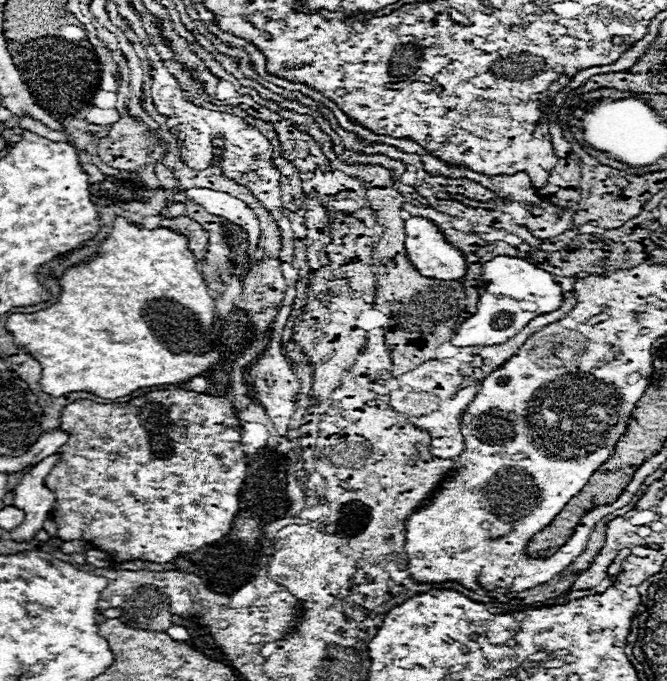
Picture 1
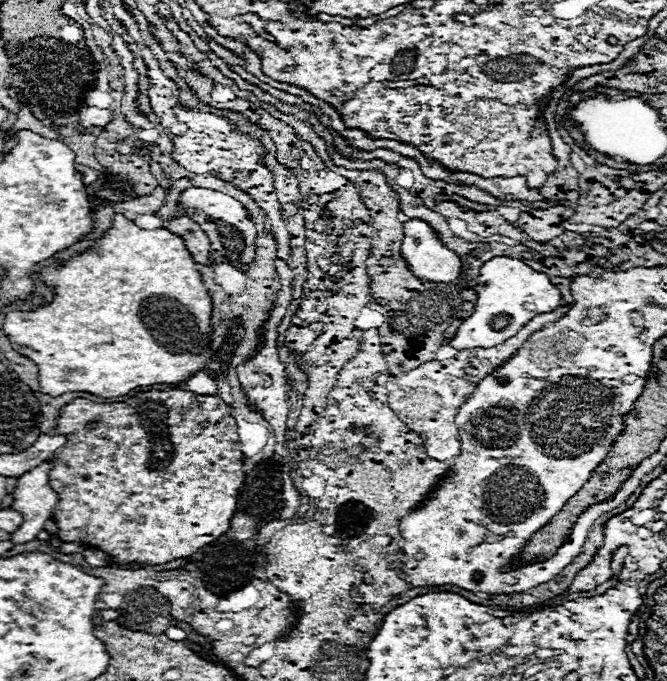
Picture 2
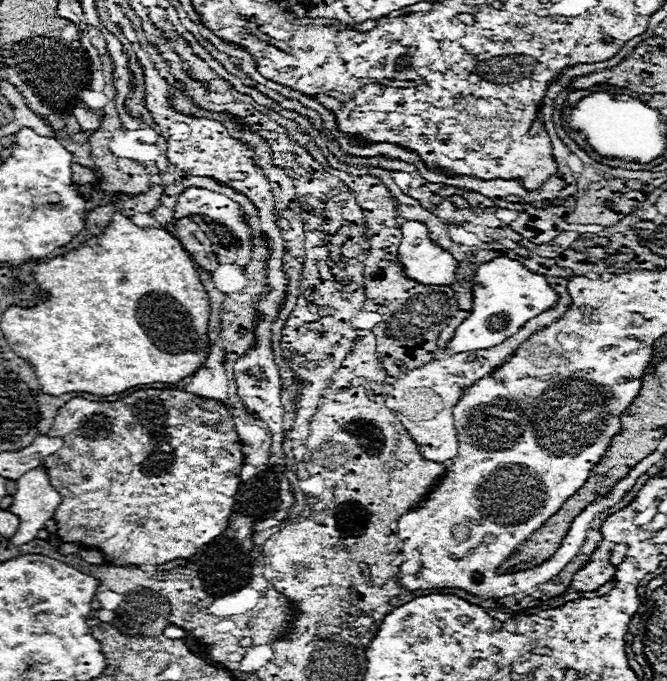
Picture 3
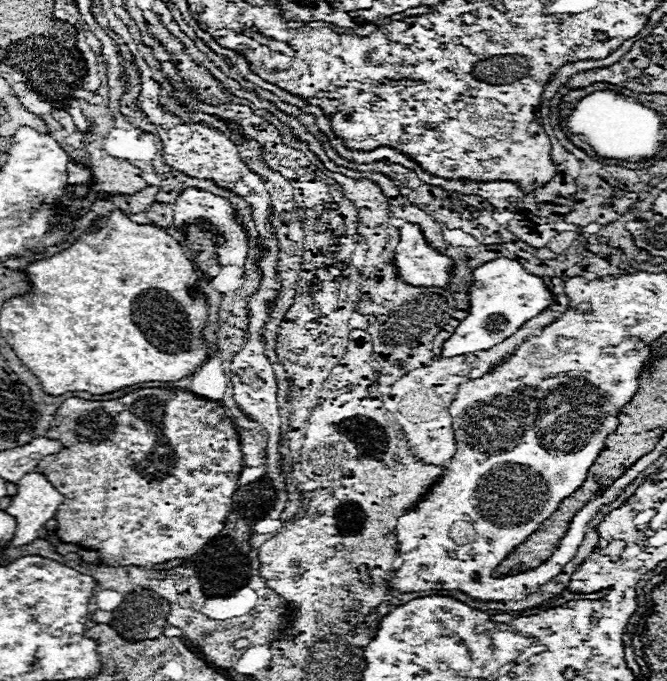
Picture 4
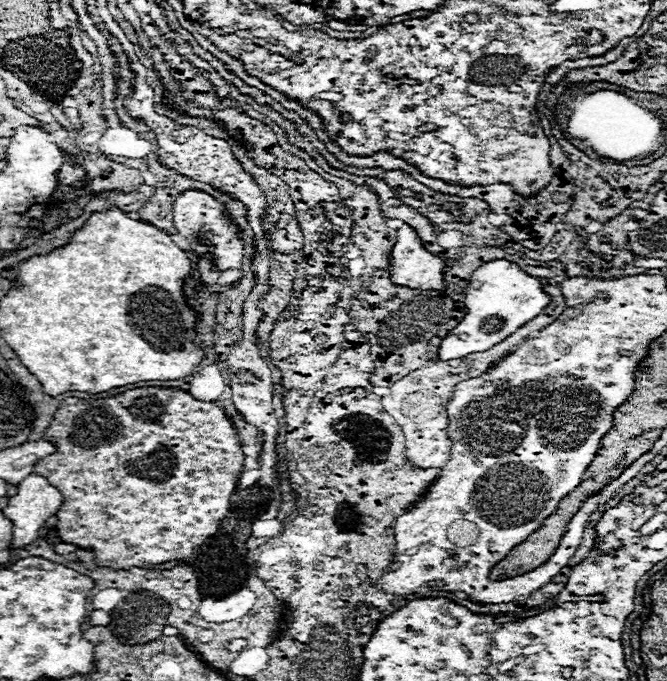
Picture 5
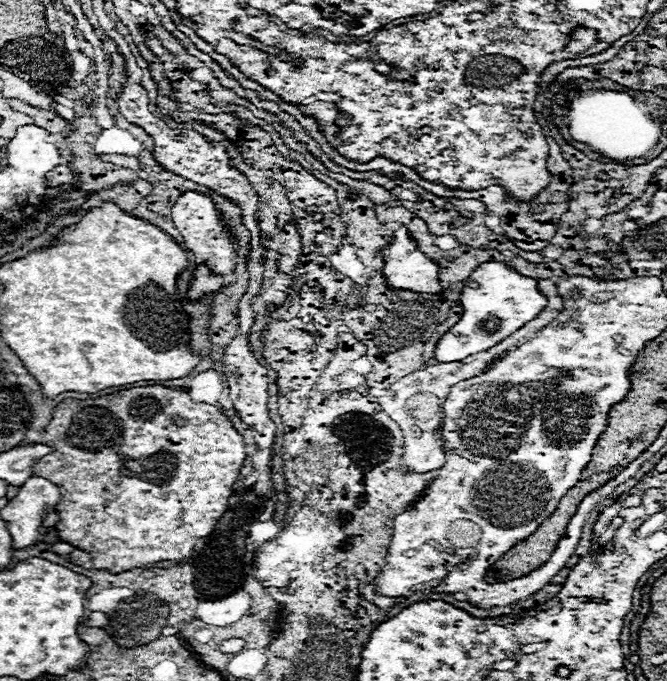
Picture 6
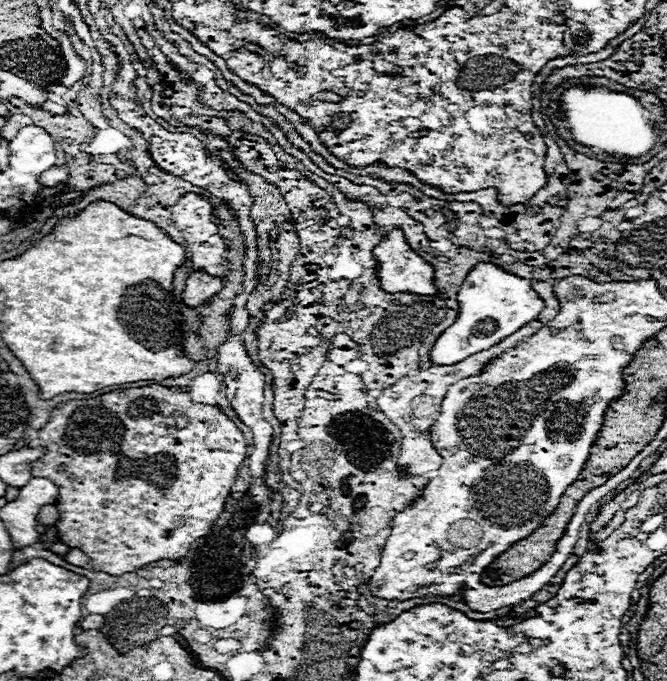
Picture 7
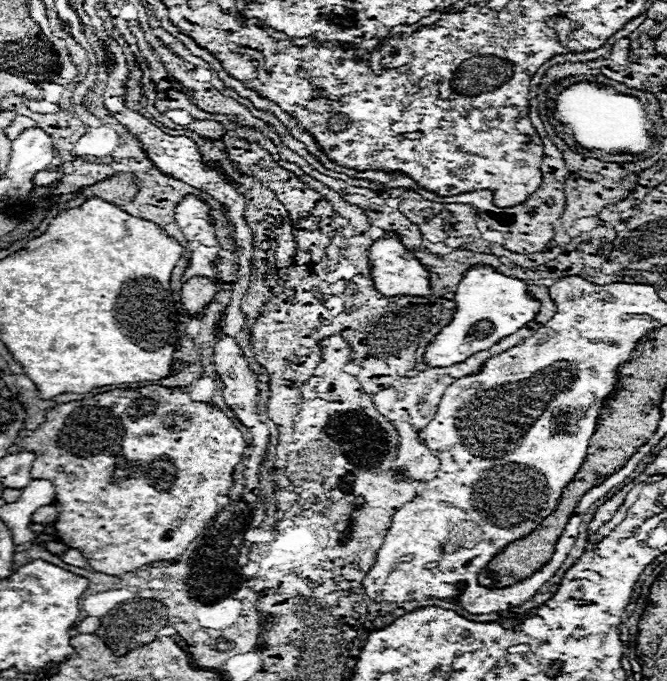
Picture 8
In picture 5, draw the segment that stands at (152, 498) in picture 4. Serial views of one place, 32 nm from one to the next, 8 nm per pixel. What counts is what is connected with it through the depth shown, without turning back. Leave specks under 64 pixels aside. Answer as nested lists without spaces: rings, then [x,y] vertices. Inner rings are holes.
[[[134,388],[134,390],[128,390],[128,392],[124,392],[116,398],[108,398],[108,400],[66,398],[54,412],[54,420],[50,422],[50,426],[42,438],[48,442],[54,442],[58,446],[58,452],[42,458],[42,462],[38,462],[34,466],[34,472],[48,478],[48,482],[52,486],[58,486],[58,490],[64,496],[60,510],[66,510],[66,516],[56,516],[58,518],[56,530],[58,530],[60,540],[66,544],[76,544],[78,548],[94,552],[96,566],[106,566],[106,568],[114,568],[114,570],[120,570],[120,568],[128,570],[132,566],[148,568],[148,566],[160,564],[160,562],[186,560],[194,552],[196,546],[204,544],[204,540],[208,540],[210,536],[214,536],[218,532],[220,522],[230,512],[230,496],[236,490],[236,482],[238,482],[238,476],[242,472],[242,462],[244,462],[238,432],[232,426],[232,420],[224,414],[224,410],[220,406],[216,406],[214,402],[196,400],[196,398],[192,398],[192,394],[188,394],[180,388]]]

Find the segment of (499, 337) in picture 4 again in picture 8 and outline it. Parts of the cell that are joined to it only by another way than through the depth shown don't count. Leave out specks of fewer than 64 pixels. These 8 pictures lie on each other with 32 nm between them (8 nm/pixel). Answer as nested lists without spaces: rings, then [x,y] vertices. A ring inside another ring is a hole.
[[[476,264],[474,268],[470,268],[464,274],[462,282],[458,284],[454,296],[456,302],[454,320],[428,346],[428,352],[424,356],[426,364],[452,366],[464,362],[468,356],[488,350],[490,346],[494,346],[494,342],[500,342],[502,338],[526,326],[526,322],[534,320],[534,316],[540,310],[540,302],[534,296],[530,296],[526,288],[528,288],[526,280],[506,276],[492,266]]]

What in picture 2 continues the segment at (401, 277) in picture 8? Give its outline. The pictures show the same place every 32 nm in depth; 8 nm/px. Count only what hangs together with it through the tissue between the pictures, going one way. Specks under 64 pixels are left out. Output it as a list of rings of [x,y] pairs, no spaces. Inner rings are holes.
[[[420,218],[404,222],[402,256],[410,270],[428,282],[454,282],[462,274],[460,256],[446,248],[430,224]]]

